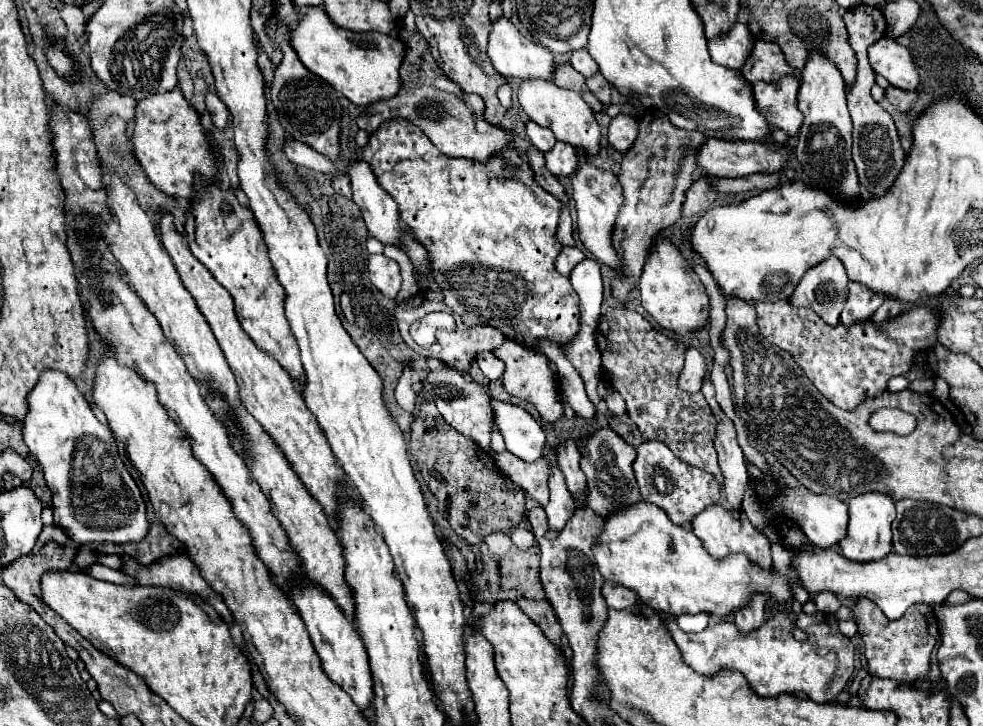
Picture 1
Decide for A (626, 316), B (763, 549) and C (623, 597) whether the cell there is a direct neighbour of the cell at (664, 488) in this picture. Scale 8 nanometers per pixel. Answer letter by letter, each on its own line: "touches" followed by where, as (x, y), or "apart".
A: touches (685, 461)
B: touches (701, 511)
C: apart

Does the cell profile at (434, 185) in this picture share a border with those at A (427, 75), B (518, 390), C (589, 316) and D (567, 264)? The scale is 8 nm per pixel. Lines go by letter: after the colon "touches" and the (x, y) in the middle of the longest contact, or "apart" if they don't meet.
A: touches (434, 143)
B: touches (520, 343)
C: touches (577, 298)
D: touches (554, 265)

